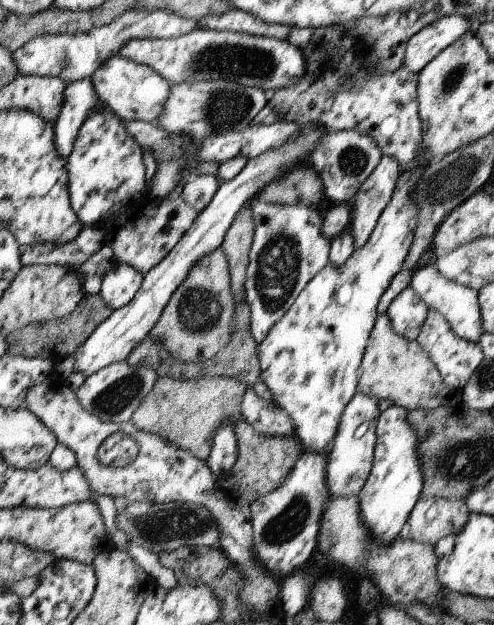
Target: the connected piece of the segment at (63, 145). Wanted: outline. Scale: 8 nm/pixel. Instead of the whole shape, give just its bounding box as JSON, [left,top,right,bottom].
[54,79,101,160]

